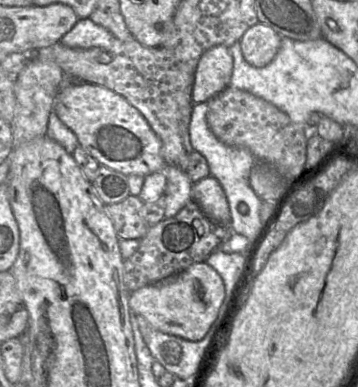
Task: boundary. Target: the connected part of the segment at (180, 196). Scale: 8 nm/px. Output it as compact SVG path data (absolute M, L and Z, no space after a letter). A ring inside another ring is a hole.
M166 166L164 169L167 183L164 192L166 200L165 218L174 217L192 199L192 185L186 171L176 166Z

